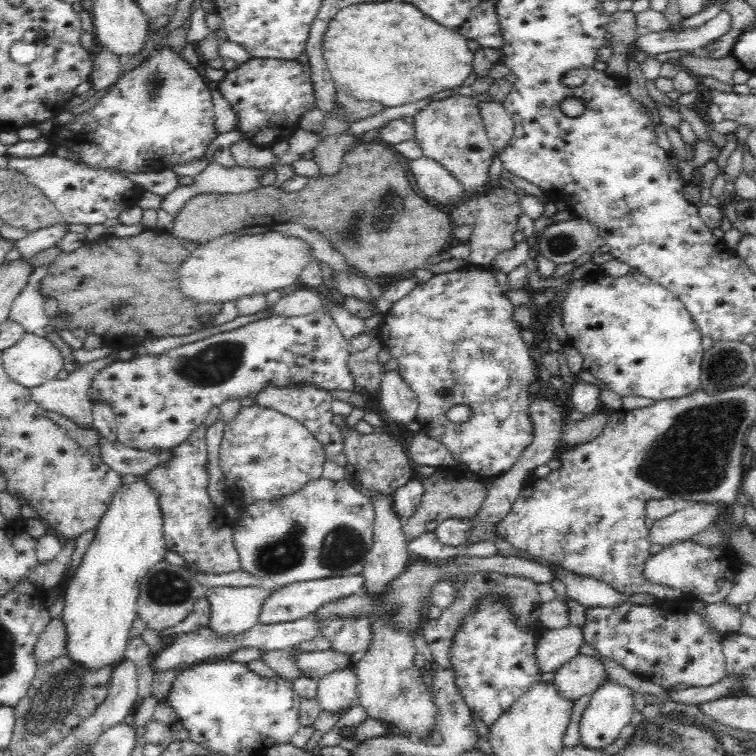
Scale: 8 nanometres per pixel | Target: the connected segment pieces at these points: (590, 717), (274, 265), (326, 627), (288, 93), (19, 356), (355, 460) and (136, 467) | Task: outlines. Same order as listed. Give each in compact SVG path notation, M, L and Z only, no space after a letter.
M610 680L600 685L593 692L592 698L586 706L584 714L582 714L582 720L580 720L580 745L590 750L602 751L614 744L622 734L624 726L637 720L632 693L630 689Z
M269 231L255 236L235 233L202 244L180 266L182 293L196 302L220 304L252 294L266 295L301 282L300 276L315 256L311 246L298 238Z
M330 617L318 621L319 634L330 641L334 650L360 656L370 648L373 632L366 617L359 619Z
M249 57L246 62L238 64L232 70L224 69L224 74L218 82L216 90L230 104L237 117L234 130L240 132L242 139L256 147L270 148L282 140L288 140L299 128L299 122L304 113L317 108L309 63L303 64L297 60L282 58Z
M41 332L24 333L22 340L2 351L1 357L8 377L29 389L55 380L67 363Z
M375 431L369 438L354 432L346 437L343 453L348 458L348 464L345 466L345 479L368 497L374 496L376 492L393 493L412 478L415 468L400 442L386 432Z
M100 436L98 442L96 442L96 448L98 450L98 455L102 462L106 463L112 470L115 470L121 476L131 476L140 477L146 474L148 470L152 470L156 464L164 462L170 458L171 450L161 450L159 453L156 451L142 451L140 449L133 449L128 446L124 446L120 441L115 443L108 442L108 439Z

